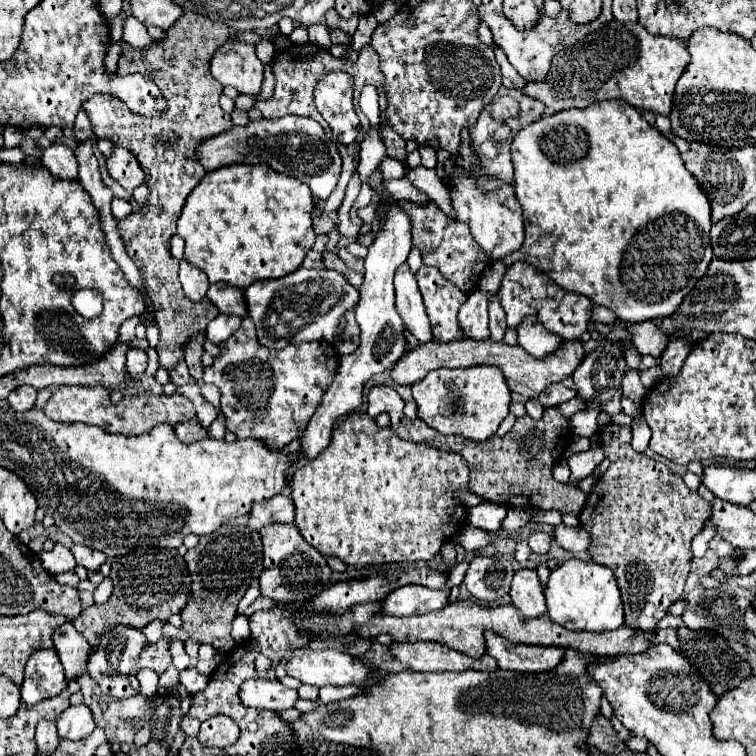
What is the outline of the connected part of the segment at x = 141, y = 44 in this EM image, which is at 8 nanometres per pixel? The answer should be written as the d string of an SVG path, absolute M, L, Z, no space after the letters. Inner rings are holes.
M127 17L125 27L123 27L123 41L127 41L135 49L147 49L155 41L147 35L145 25L141 25L135 17Z

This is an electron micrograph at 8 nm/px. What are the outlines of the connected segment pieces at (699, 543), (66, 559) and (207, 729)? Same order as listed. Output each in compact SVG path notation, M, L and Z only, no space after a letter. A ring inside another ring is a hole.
M705 525L705 529L693 539L693 556L702 557L703 553L707 551L707 545L709 541L715 537L715 527L713 525Z
M55 543L53 551L41 551L39 553L39 559L43 563L43 567L51 573L51 575L59 575L59 573L65 573L65 571L73 571L75 569L75 559L71 555L71 551L61 545L61 543Z
M217 715L217 717L207 719L207 721L201 725L199 735L211 735L211 737L207 739L207 745L227 747L227 745L233 745L233 743L237 741L237 737L239 737L239 727L237 727L229 717Z

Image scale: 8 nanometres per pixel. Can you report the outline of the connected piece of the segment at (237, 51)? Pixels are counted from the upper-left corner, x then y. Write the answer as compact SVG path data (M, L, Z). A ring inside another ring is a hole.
M223 43L213 55L211 73L223 87L231 85L247 95L257 95L263 85L263 63L249 43Z

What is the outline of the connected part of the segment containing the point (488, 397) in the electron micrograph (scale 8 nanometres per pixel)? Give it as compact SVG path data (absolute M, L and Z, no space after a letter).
M489 365L467 369L435 369L419 383L413 383L413 399L417 403L417 419L443 435L461 435L471 441L487 441L495 435L499 423L509 415L511 391L503 373Z

